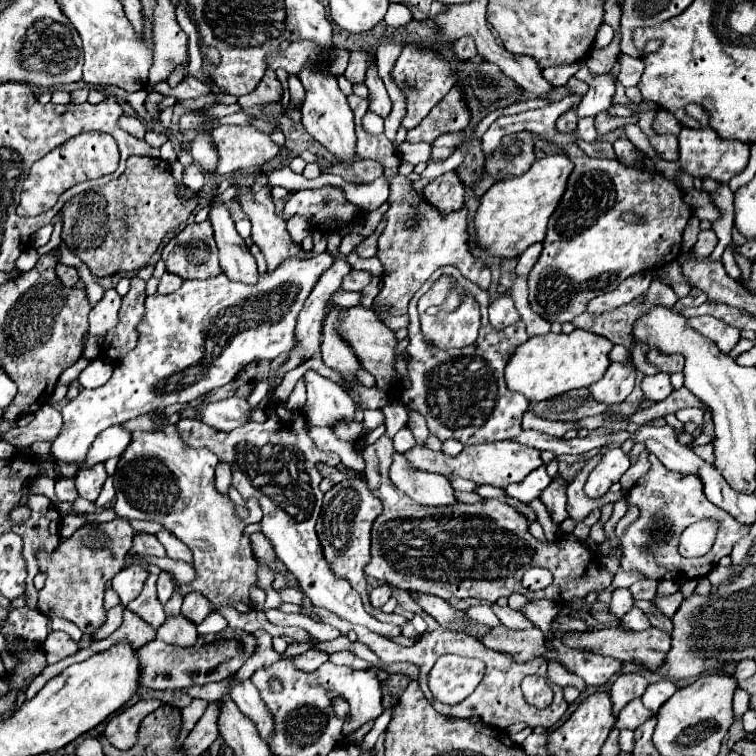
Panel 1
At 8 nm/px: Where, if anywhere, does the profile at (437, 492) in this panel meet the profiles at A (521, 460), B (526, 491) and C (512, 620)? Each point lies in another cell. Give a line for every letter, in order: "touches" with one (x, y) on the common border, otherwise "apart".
A: touches (423, 470)
B: apart
C: apart

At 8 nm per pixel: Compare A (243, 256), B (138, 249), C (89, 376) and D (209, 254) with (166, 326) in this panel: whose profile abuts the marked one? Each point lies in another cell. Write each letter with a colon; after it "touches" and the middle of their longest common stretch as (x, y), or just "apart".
A: touches (241, 281)
B: apart
C: touches (103, 384)
D: touches (203, 279)

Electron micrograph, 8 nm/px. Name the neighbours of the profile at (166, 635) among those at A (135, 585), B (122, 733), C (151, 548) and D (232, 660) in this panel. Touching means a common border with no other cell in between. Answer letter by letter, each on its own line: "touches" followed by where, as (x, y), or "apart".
A: apart
B: apart
C: apart
D: touches (175, 644)

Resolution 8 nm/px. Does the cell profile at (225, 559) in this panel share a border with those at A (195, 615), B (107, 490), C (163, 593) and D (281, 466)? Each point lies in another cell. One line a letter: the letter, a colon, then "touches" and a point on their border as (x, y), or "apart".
A: touches (202, 596)
B: touches (114, 488)
C: touches (171, 580)
D: touches (196, 447)

